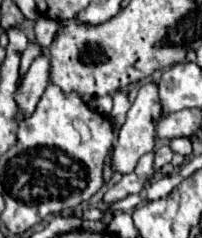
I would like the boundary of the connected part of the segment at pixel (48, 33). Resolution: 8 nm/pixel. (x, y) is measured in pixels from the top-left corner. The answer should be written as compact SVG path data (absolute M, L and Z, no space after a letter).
M40 17L36 21L36 41L40 43L42 49L48 49L50 47L50 41L54 41L54 33L58 31L58 21L50 19L50 17Z

